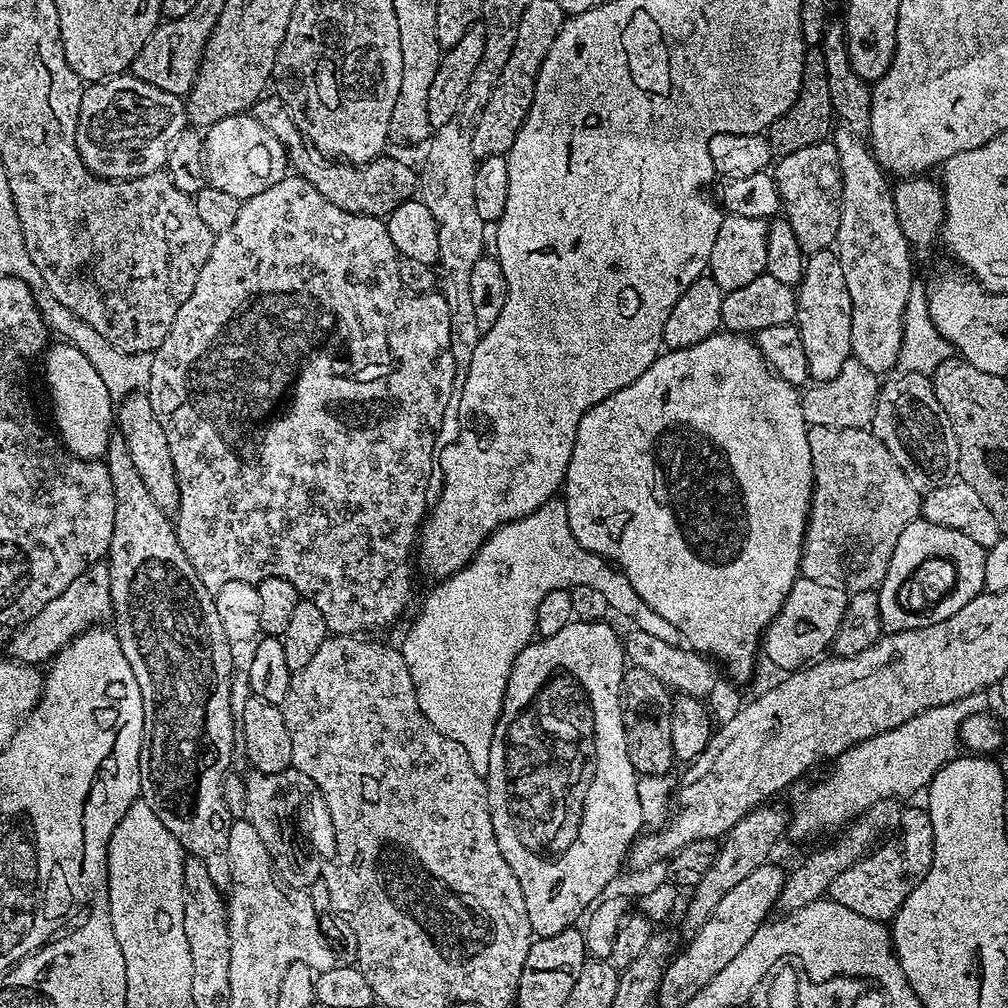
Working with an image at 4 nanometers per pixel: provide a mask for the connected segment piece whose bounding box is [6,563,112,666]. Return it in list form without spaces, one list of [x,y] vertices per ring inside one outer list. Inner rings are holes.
[[[99,563],[92,564],[58,598],[46,602],[30,622],[26,622],[13,632],[6,645],[7,655],[22,664],[44,666],[57,656],[76,636],[80,636],[97,622],[104,622],[112,616],[112,605],[108,595],[107,583],[102,582],[102,568]]]

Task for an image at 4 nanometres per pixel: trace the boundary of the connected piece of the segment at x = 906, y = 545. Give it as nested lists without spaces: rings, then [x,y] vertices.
[[[918,518],[902,530],[898,537],[898,546],[894,546],[894,558],[884,575],[884,581],[878,585],[878,610],[881,611],[881,626],[885,633],[902,630],[918,630],[922,626],[934,626],[934,622],[946,622],[948,614],[958,614],[966,602],[985,591],[986,550],[966,538],[962,530],[950,530],[950,526],[938,526],[934,522]]]

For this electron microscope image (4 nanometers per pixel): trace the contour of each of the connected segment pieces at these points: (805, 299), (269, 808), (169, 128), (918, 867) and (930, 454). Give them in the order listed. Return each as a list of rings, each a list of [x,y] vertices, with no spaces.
[[[832,248],[813,252],[805,259],[804,276],[796,293],[796,329],[802,334],[802,346],[806,349],[806,362],[810,366],[809,377],[819,382],[834,378],[847,360],[853,359],[851,350],[851,300],[846,288],[841,263]]]
[[[293,767],[276,774],[266,774],[255,770],[249,771],[249,773],[247,773],[245,779],[246,802],[248,803],[246,818],[254,826],[254,830],[258,830],[258,838],[262,838],[262,842],[272,859],[272,866],[276,869],[277,876],[295,888],[311,889],[312,883],[321,879],[322,859],[320,860],[315,846],[308,841],[308,836],[304,833],[304,803],[311,796],[314,796],[316,783],[305,772],[300,772]]]
[[[125,74],[109,80],[89,83],[82,94],[82,106],[78,110],[76,145],[84,165],[103,180],[133,180],[146,174],[154,174],[164,168],[170,142],[186,126],[186,104],[181,97],[158,90],[150,82],[142,82],[136,76]]]
[[[905,807],[900,813],[895,831],[875,851],[854,862],[854,866],[842,870],[842,874],[834,878],[830,899],[846,906],[846,910],[854,910],[854,914],[881,922],[891,921],[906,898],[910,898],[912,891],[920,885],[922,878],[926,878],[933,858],[934,826],[927,811],[923,807]]]
[[[901,371],[900,376],[894,375],[881,383],[870,430],[894,454],[894,462],[902,466],[917,492],[927,494],[938,490],[938,486],[953,484],[960,475],[958,438],[954,438],[954,426],[950,426],[950,418],[946,418],[946,410],[934,394],[931,379],[922,372]]]

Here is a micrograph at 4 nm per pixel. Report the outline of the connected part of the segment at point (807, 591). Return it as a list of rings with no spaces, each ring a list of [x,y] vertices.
[[[797,578],[790,594],[786,594],[786,602],[782,602],[782,610],[778,610],[778,614],[764,631],[763,655],[768,655],[769,662],[774,667],[781,668],[781,673],[784,674],[821,659],[833,647],[848,599],[843,588]]]

